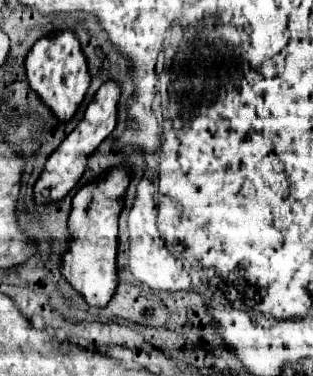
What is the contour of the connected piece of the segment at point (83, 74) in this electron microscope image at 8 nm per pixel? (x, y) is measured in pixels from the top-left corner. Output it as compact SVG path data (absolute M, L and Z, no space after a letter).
M61 31L55 37L39 39L25 59L25 73L29 89L51 109L59 121L69 121L75 115L91 81L85 55L73 31Z

